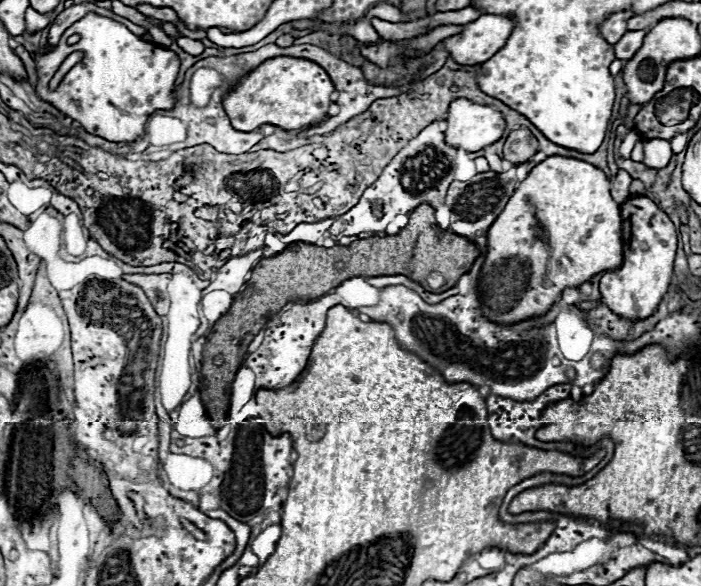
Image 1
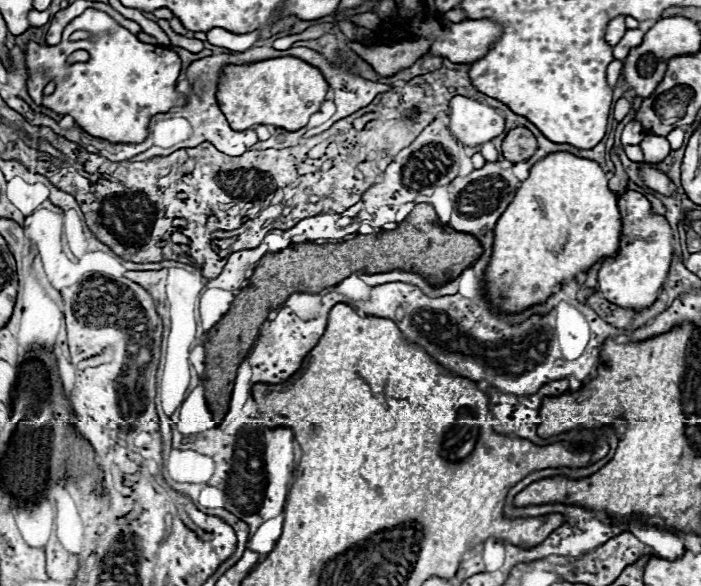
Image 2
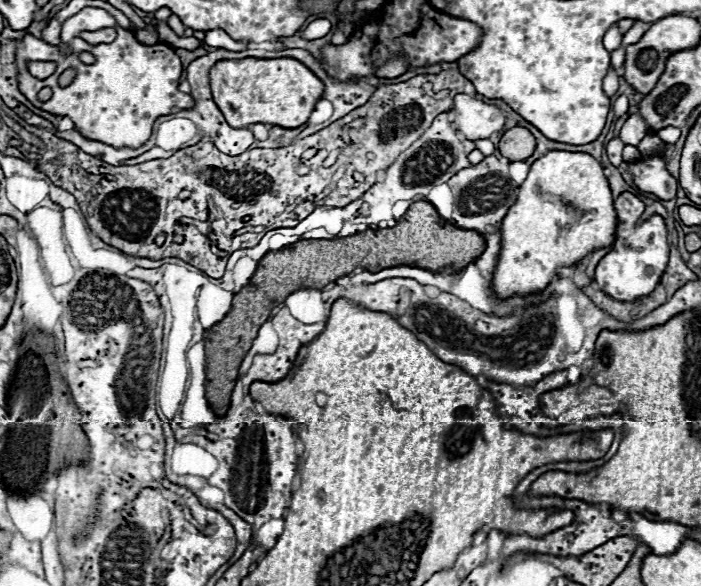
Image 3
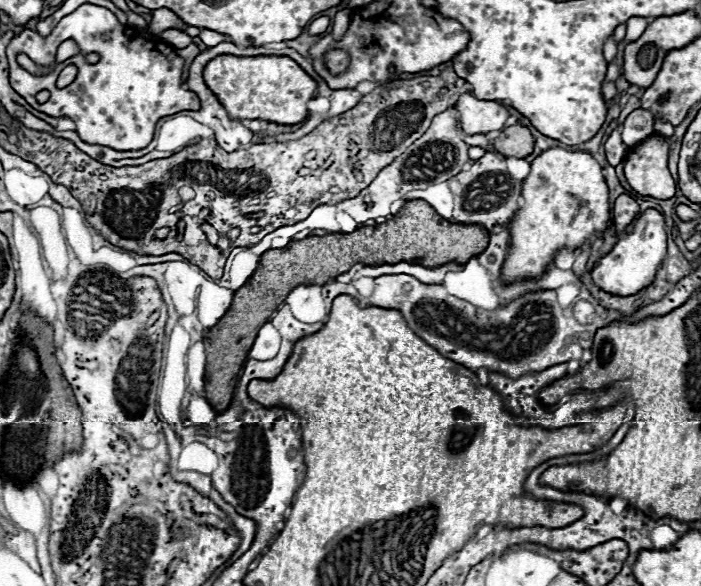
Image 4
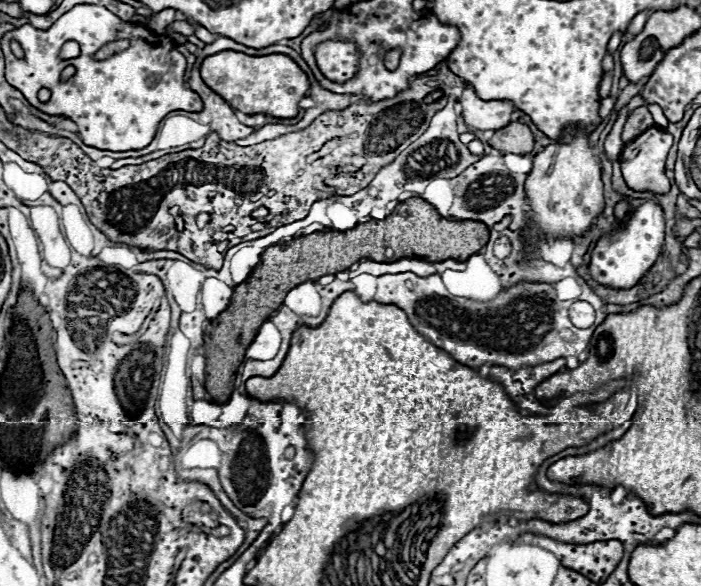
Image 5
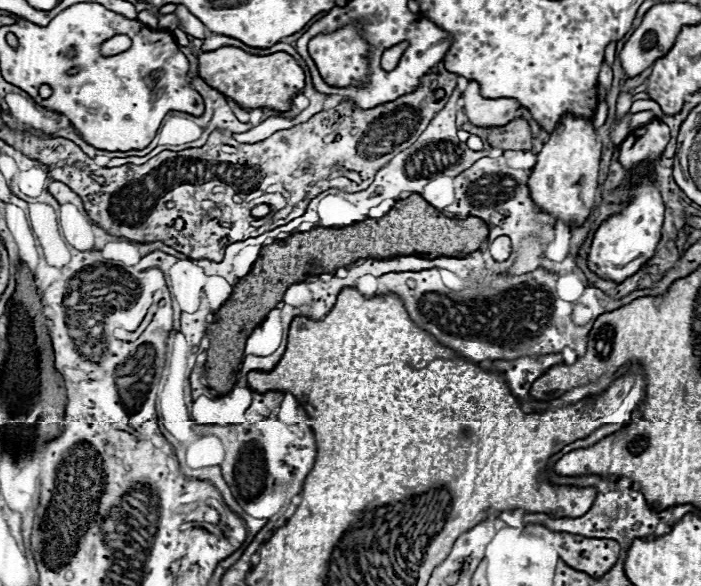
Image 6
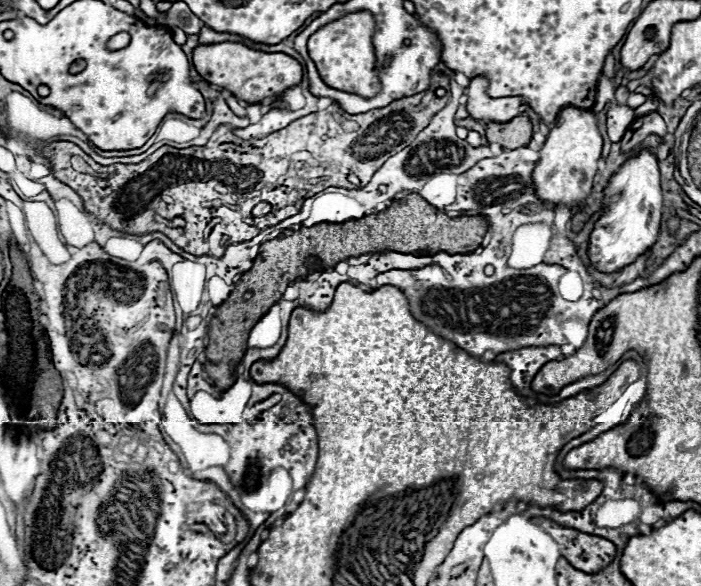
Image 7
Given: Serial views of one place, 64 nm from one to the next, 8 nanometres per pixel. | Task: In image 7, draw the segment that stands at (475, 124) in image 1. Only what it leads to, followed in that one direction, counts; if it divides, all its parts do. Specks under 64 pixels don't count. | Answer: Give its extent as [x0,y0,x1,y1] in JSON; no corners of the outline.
[466,78,524,122]

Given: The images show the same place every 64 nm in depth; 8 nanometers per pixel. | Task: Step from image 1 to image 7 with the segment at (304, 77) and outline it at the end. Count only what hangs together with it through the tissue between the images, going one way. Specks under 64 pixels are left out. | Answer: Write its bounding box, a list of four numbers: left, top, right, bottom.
[192,42,302,104]

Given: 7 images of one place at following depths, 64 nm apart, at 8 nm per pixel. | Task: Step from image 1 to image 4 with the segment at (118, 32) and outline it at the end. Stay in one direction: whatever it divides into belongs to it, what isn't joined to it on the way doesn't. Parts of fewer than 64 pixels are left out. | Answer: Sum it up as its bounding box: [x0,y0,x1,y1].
[6,4,200,150]

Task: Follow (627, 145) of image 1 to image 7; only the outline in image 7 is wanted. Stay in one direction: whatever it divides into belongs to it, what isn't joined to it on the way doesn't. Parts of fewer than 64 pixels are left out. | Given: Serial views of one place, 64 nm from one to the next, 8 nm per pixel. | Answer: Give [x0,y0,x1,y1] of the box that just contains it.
[634,94,660,118]

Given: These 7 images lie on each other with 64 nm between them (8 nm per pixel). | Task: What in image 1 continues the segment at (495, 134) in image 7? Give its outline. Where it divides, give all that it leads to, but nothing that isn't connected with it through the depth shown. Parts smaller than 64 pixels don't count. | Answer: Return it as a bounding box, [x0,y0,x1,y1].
[504,128,538,164]

